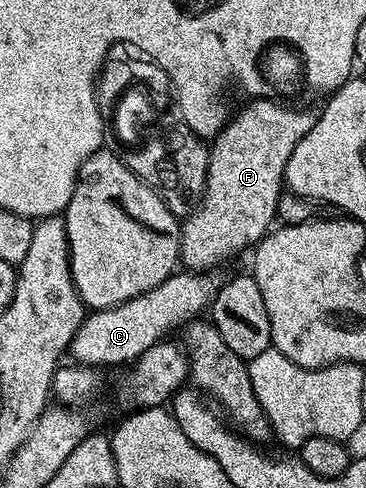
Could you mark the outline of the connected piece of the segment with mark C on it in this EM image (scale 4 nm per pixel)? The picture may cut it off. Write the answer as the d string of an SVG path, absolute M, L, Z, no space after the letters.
M177 272L169 276L166 281L158 288L154 288L150 292L146 292L142 296L138 296L134 300L128 300L123 302L122 304L118 304L117 306L111 306L110 308L106 308L105 310L93 310L91 313L85 317L84 323L78 328L78 332L74 337L72 337L72 344L70 347L70 354L73 354L75 361L82 366L90 366L93 368L101 368L100 366L121 366L121 368L127 367L129 364L136 361L136 359L142 356L142 352L146 352L150 348L154 348L158 345L158 343L165 341L169 337L168 334L171 330L176 330L181 326L181 328L187 327L189 323L193 320L199 319L201 317L200 314L209 309L210 303L213 298L216 296L216 291L220 289L222 282L221 279L216 279L217 275L212 272Z

